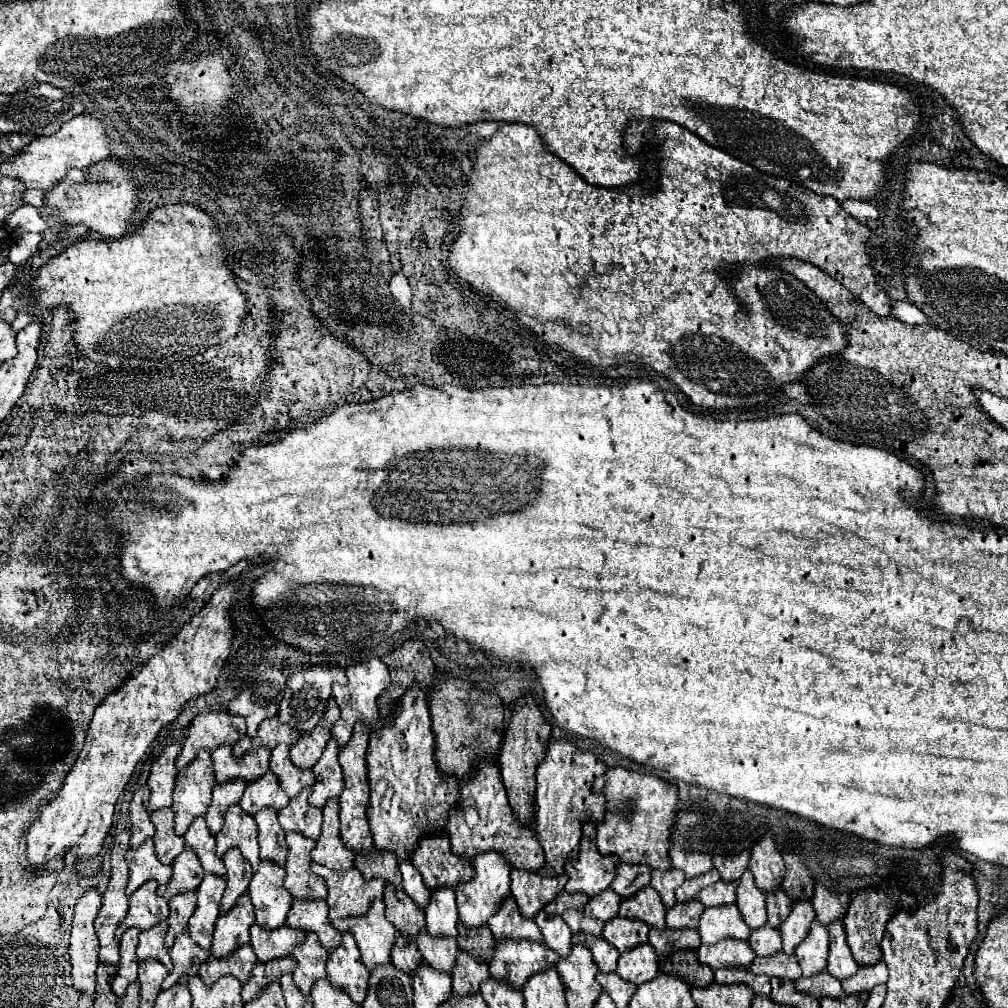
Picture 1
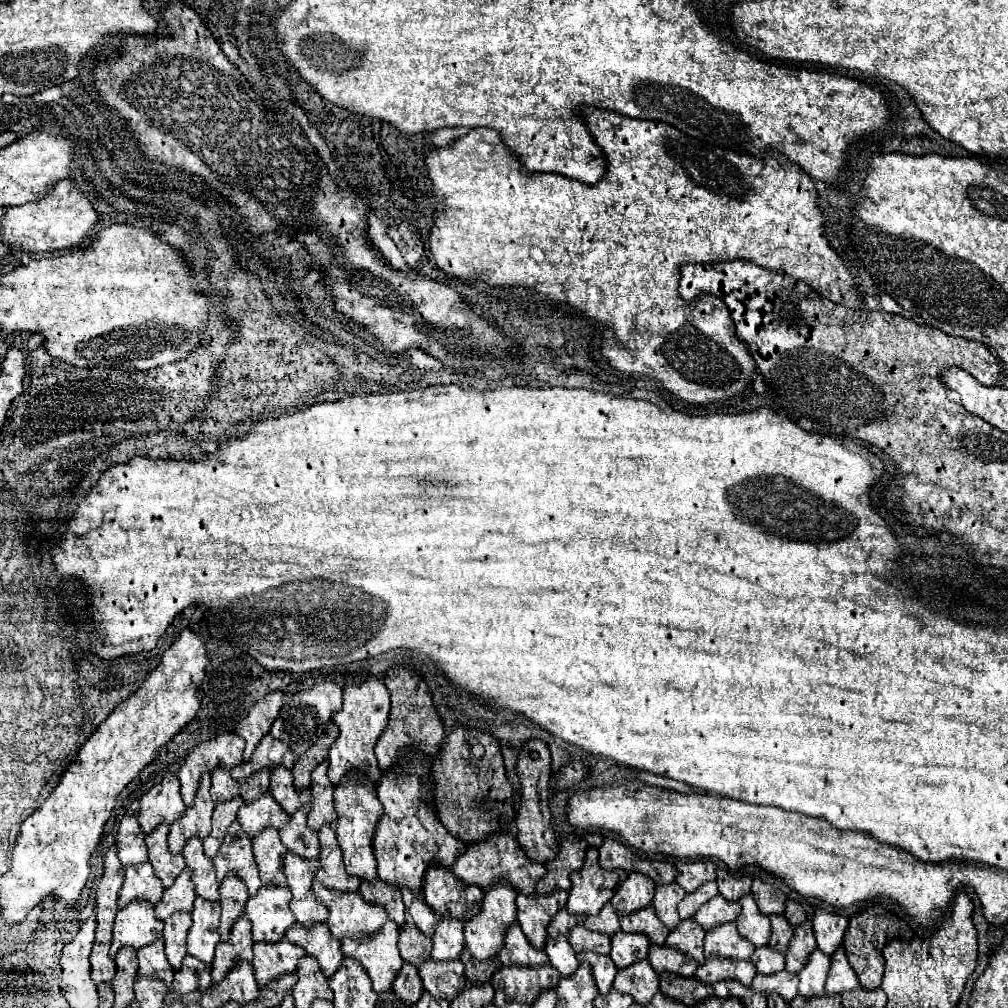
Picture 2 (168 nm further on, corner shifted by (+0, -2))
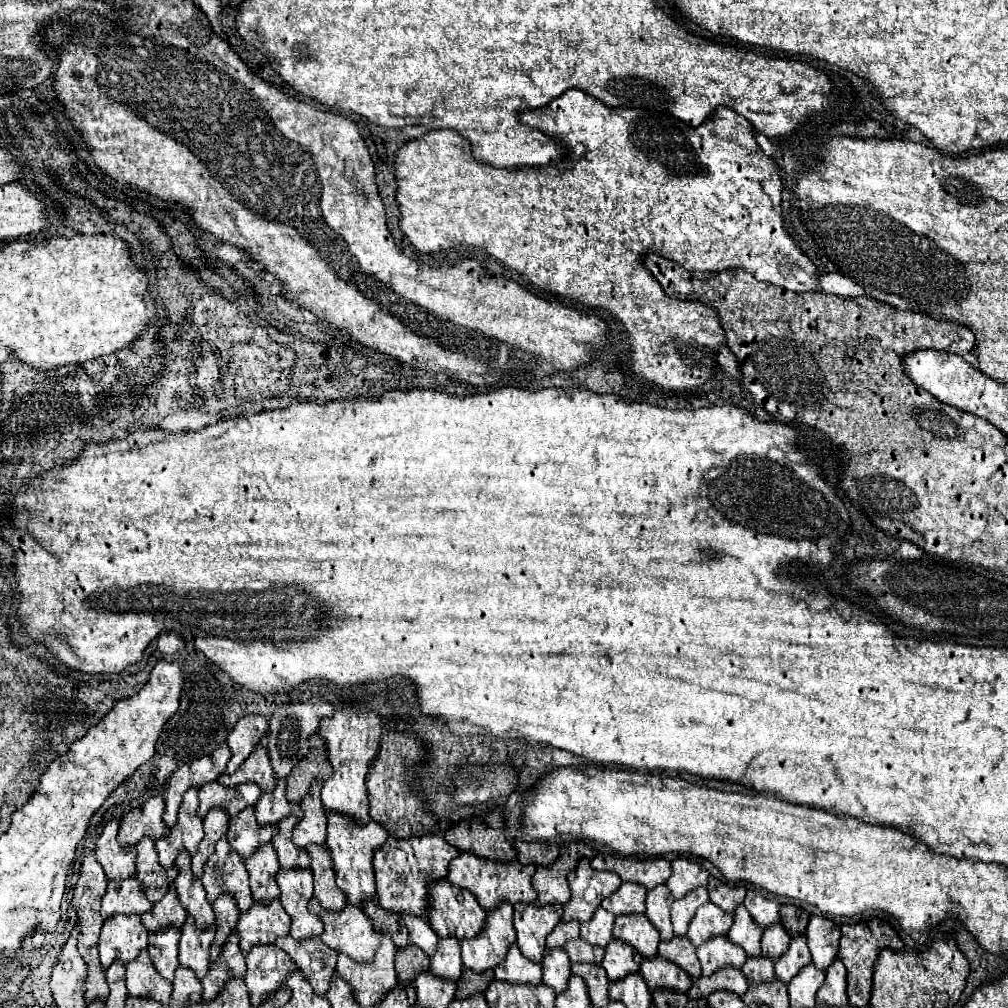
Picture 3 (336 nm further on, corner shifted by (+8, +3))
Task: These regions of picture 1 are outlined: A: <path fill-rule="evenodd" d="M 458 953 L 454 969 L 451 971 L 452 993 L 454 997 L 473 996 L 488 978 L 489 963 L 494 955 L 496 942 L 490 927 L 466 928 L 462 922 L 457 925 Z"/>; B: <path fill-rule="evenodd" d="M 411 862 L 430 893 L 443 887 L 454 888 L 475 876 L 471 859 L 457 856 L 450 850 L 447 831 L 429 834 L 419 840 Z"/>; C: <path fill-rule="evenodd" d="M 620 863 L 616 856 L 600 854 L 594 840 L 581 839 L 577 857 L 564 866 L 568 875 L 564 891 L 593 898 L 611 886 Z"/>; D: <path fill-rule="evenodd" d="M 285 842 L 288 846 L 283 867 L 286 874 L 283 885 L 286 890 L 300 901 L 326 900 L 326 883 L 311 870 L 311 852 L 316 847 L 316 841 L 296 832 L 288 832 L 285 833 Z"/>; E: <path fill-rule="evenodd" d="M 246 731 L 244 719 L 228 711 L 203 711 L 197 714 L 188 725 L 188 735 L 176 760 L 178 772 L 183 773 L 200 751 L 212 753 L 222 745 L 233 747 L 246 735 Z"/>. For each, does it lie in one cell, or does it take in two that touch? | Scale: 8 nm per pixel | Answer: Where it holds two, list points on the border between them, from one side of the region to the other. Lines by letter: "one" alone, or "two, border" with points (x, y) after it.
A: two, border (459, 950), (467, 950), (488, 963)
B: one
C: one
D: one
E: one

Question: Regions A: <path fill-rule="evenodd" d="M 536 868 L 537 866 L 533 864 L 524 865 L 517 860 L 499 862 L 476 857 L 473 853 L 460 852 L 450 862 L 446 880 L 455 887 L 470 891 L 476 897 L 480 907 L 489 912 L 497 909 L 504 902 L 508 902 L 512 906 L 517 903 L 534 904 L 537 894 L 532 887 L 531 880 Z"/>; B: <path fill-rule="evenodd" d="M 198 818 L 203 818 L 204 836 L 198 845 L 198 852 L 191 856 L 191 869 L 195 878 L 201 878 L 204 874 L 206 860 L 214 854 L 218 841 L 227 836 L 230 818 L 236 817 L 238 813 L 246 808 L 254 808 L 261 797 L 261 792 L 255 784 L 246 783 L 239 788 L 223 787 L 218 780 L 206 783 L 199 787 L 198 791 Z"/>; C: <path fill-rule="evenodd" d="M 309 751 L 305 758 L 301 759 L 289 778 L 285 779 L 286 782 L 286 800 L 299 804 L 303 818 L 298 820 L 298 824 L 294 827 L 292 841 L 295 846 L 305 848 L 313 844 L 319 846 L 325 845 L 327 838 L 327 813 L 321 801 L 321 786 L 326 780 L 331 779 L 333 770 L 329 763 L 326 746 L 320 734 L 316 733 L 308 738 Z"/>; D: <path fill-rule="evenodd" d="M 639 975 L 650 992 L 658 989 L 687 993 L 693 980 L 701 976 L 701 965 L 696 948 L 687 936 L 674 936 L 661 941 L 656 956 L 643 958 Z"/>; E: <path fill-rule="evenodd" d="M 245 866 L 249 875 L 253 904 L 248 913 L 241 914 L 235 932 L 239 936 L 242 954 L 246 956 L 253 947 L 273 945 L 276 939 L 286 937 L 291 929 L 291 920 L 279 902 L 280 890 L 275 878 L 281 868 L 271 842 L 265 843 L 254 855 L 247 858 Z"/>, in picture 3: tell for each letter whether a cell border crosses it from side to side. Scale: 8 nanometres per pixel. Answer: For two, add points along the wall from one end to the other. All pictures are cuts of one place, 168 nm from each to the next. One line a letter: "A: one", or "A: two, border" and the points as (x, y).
A: one
B: two, border (204, 818), (215, 808), (220, 809), (229, 818)
C: two, border (321, 785), (315, 781), (299, 804)
D: two, border (657, 954), (677, 964), (693, 979)
E: two, border (278, 900), (274, 899), (267, 904), (253, 903)

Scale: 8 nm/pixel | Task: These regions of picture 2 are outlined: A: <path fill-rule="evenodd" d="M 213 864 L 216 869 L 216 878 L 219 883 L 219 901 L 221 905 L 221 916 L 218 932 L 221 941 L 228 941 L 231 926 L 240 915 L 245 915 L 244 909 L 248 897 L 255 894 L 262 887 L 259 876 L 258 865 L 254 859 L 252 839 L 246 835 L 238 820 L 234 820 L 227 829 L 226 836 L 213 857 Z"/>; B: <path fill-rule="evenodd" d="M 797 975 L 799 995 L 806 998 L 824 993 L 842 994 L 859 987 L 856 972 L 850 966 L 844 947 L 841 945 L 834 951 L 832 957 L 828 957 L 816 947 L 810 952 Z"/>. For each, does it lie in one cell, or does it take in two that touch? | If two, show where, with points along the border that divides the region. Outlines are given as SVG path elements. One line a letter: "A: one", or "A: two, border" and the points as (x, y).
A: two, border (219, 881), (226, 875), (237, 875), (251, 894)
B: two, border (831, 957), (824, 982), (825, 992)

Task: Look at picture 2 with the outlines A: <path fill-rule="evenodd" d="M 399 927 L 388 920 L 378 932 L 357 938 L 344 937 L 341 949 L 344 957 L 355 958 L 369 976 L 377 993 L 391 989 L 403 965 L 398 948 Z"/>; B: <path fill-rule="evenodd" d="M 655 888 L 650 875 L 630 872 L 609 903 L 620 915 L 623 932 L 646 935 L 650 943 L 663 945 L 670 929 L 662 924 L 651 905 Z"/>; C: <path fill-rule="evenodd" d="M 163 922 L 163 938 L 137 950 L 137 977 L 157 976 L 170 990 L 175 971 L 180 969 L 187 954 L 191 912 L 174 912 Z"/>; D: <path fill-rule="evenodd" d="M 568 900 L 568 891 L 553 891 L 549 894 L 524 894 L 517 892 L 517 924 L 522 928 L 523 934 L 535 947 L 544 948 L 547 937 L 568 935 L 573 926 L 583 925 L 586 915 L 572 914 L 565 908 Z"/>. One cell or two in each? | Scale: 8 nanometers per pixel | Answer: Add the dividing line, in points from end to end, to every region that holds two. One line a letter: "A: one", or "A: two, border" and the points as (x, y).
A: one
B: two, border (651, 905), (646, 905), (620, 916)
C: two, border (163, 938), (165, 956), (174, 971)
D: two, border (564, 907), (547, 923), (547, 936)

